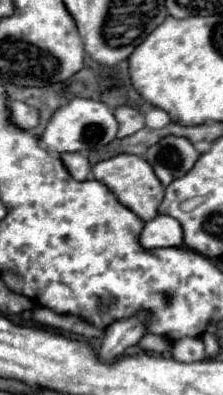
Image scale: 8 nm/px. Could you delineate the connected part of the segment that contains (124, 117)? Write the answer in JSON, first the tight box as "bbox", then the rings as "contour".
{"bbox":[113,105,145,137],"contour":[[[121,105],[121,107],[115,107],[113,111],[115,111],[115,119],[119,121],[119,133],[117,133],[117,137],[133,135],[133,133],[137,133],[139,129],[145,127],[143,115],[137,109],[133,109],[129,105]]]}

